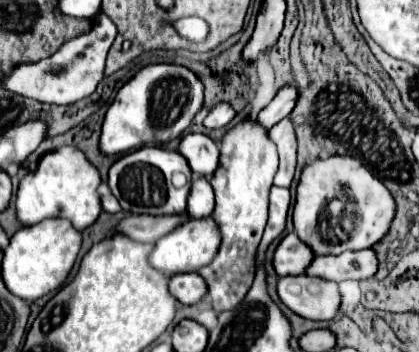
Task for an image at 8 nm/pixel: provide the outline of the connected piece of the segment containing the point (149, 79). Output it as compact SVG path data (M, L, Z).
M174 63L146 65L118 91L114 103L110 105L102 125L100 149L114 155L128 153L144 145L166 145L192 125L192 119L202 103L204 85L194 71Z

